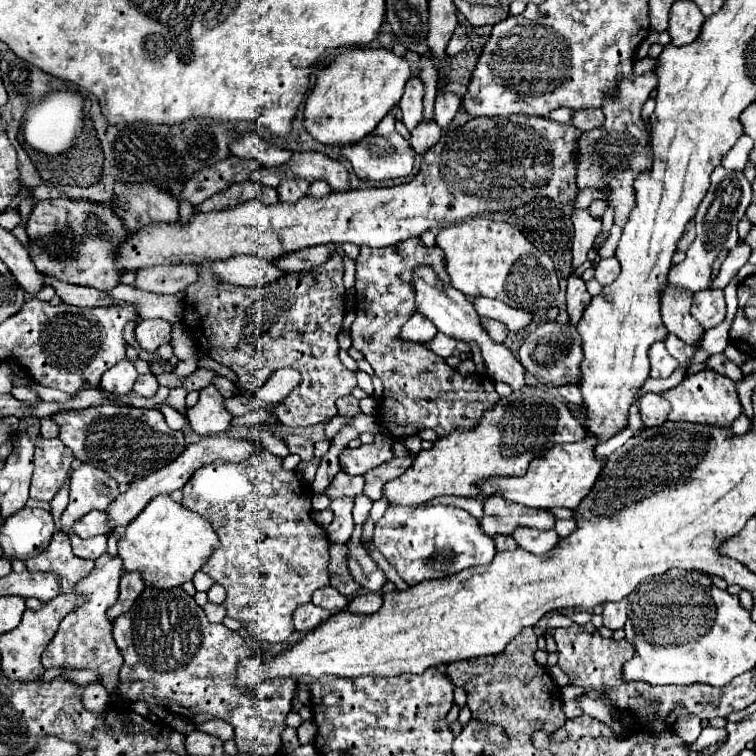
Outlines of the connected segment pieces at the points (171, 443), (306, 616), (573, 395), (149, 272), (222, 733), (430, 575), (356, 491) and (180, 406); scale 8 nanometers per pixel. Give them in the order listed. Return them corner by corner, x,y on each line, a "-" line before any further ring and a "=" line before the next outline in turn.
103,404
83,410
63,410
51,418
59,426
59,438
67,448
71,448
79,462
99,466
119,484
131,484
147,474
157,472
185,450
183,432
171,430
159,410
=
303,604
299,606
299,610
295,610
293,614
293,622
295,622
295,630
301,632
311,632
315,626
319,626
321,622
327,620
327,616
331,616
331,612
327,612
325,608
319,608
315,604
=
561,386
561,388
559,388
559,394
561,394
569,404
573,404
575,408
579,408
579,410
585,408
585,406
583,406
583,394
581,394
581,390
579,390
577,386
=
197,264
151,266
137,272
135,288
153,294
177,294
197,278
=
209,720
209,722
205,722
205,724
197,726
197,728
203,730
203,732
213,734
213,736
217,736
217,738
221,738
223,742
233,738
233,728
231,728
231,724
223,722
223,720
=
423,506
423,508
387,508
375,524
375,548
397,568
399,576
415,586
423,580
453,576
465,568
489,564
495,556
495,542
479,528
479,520
469,512
453,506
=
341,470
335,474
335,478
331,480
331,484
327,486
325,494
331,500
339,498
339,496
351,496
351,498
355,498
355,496
361,494
361,490
363,490
363,476
355,478
355,476
351,476
=
173,388
165,404
169,404
171,408
175,408
175,410
179,410
179,412
185,412
185,410
187,410
187,408
185,408
185,404
183,404
185,396
187,396
187,392
185,392
183,388

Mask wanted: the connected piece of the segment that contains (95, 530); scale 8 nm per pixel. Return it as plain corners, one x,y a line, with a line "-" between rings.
89,512
83,518
79,518
73,524
73,534
77,534
79,538
91,538
97,534
109,534
111,530
107,530
107,514
105,512

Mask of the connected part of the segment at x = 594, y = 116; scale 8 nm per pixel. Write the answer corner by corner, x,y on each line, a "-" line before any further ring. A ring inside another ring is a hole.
579,110
579,112
575,112
575,118
571,118
571,122
583,132
599,128
603,124
603,120
605,120
605,116
601,110

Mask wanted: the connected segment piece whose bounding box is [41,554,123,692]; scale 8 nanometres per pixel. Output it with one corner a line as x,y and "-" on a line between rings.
103,554
95,560
95,568
89,572
87,578
83,578
77,586
77,590
87,598
79,610
67,614
61,620
61,626
47,646
47,650
41,656
41,662
45,668
91,668
101,676
103,686
107,686
109,692
113,692
119,684
119,668
121,668
121,654
113,642
113,626
107,620
107,608
117,602
119,594
119,578
123,560
119,556

